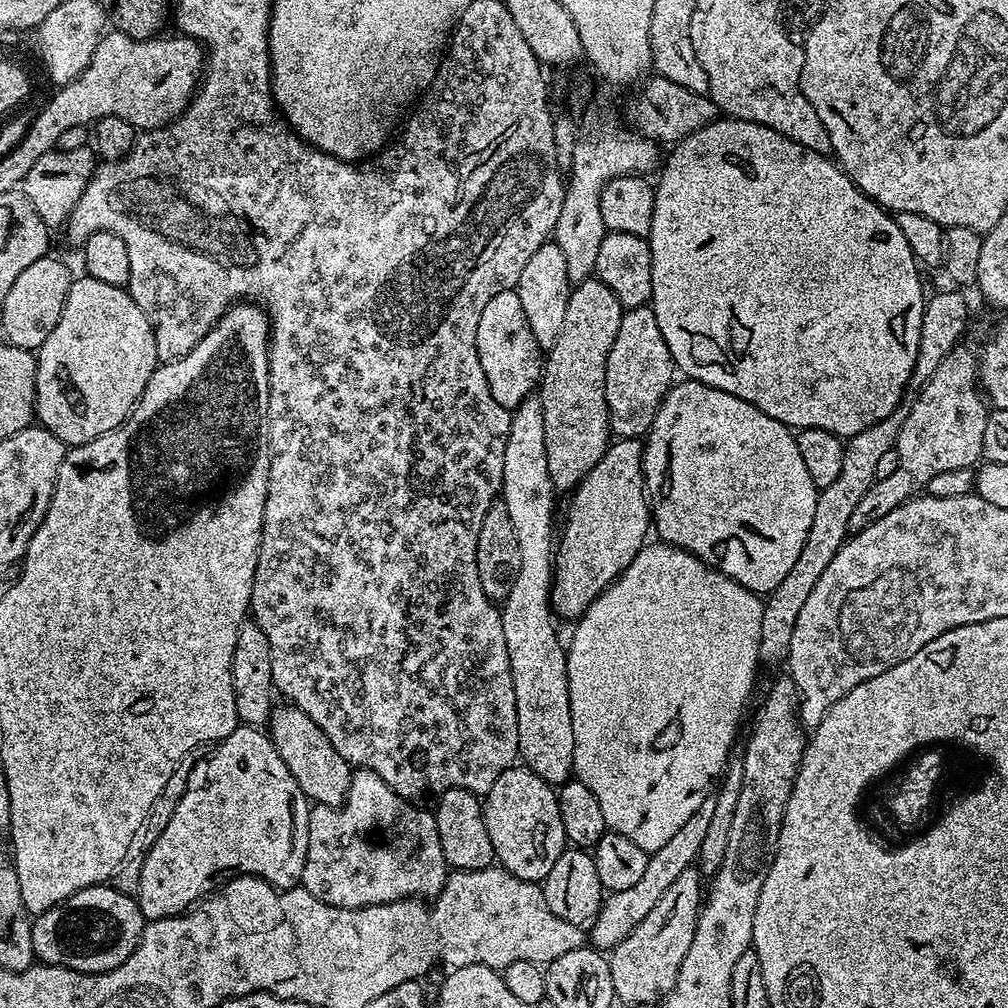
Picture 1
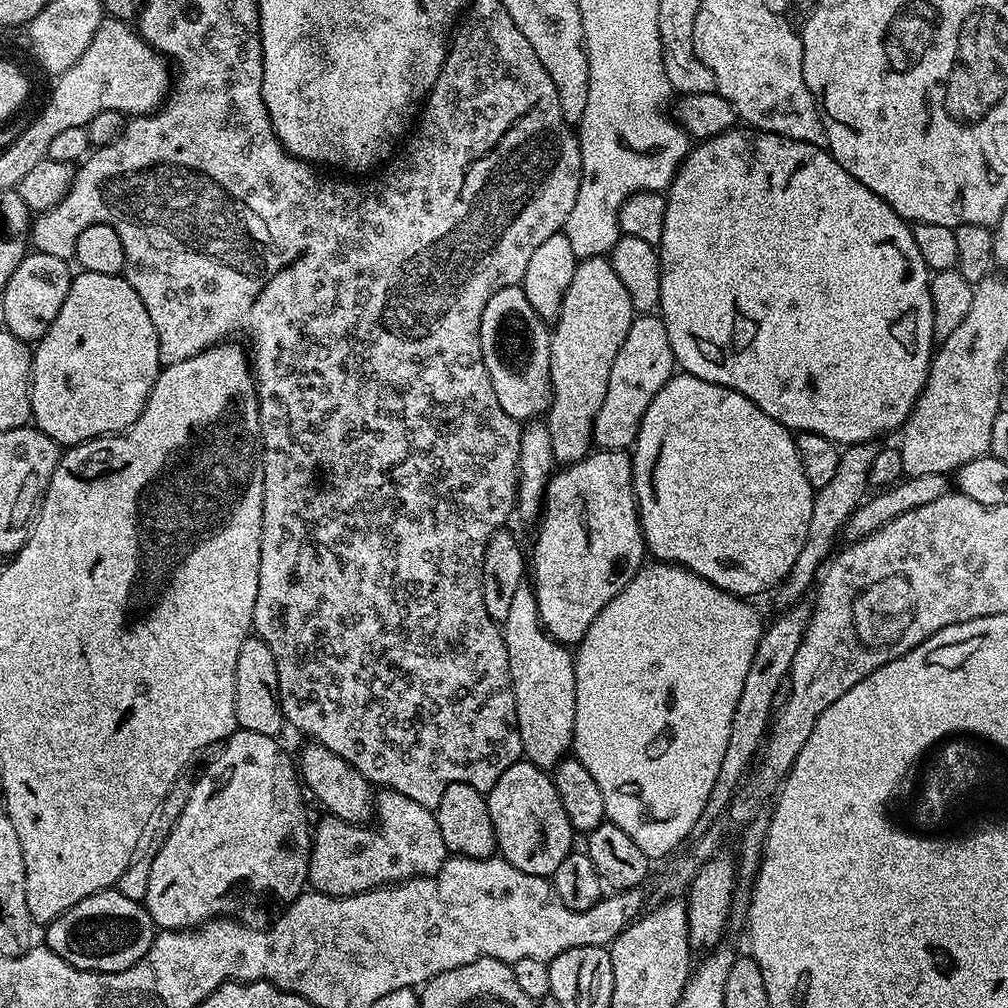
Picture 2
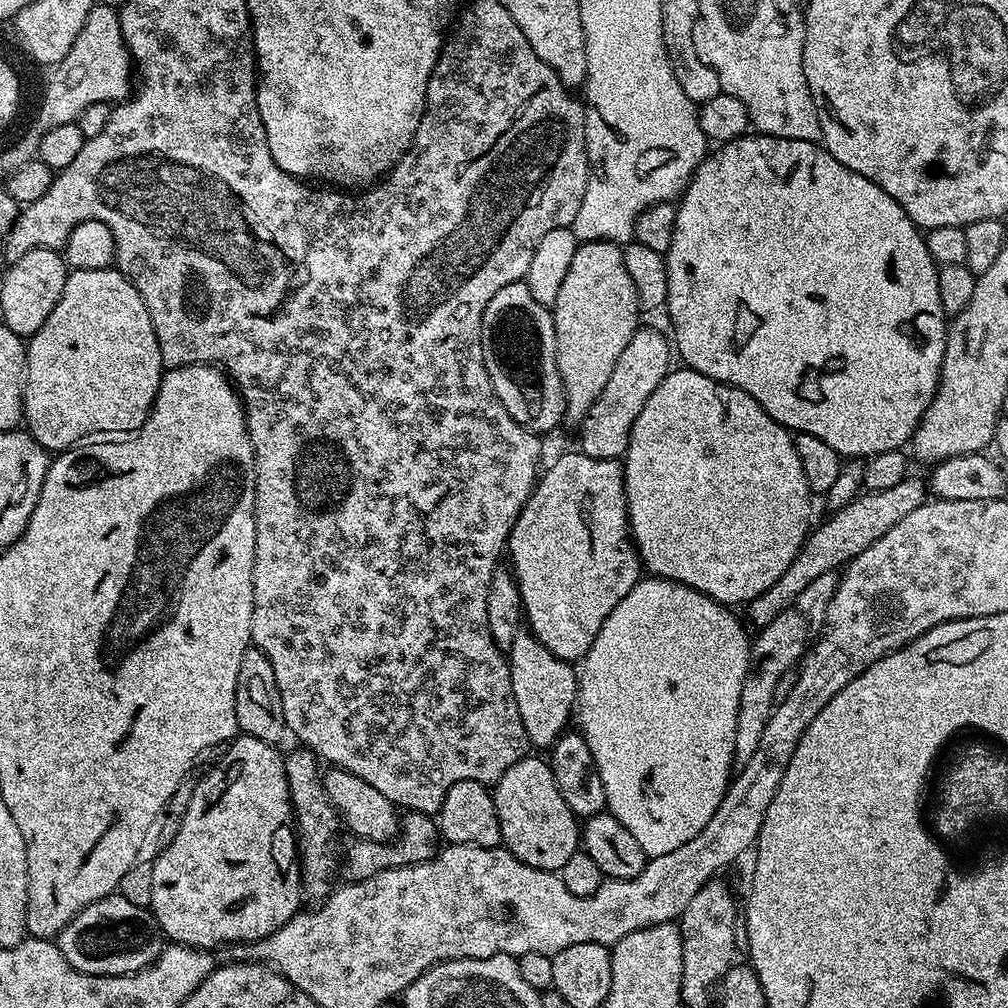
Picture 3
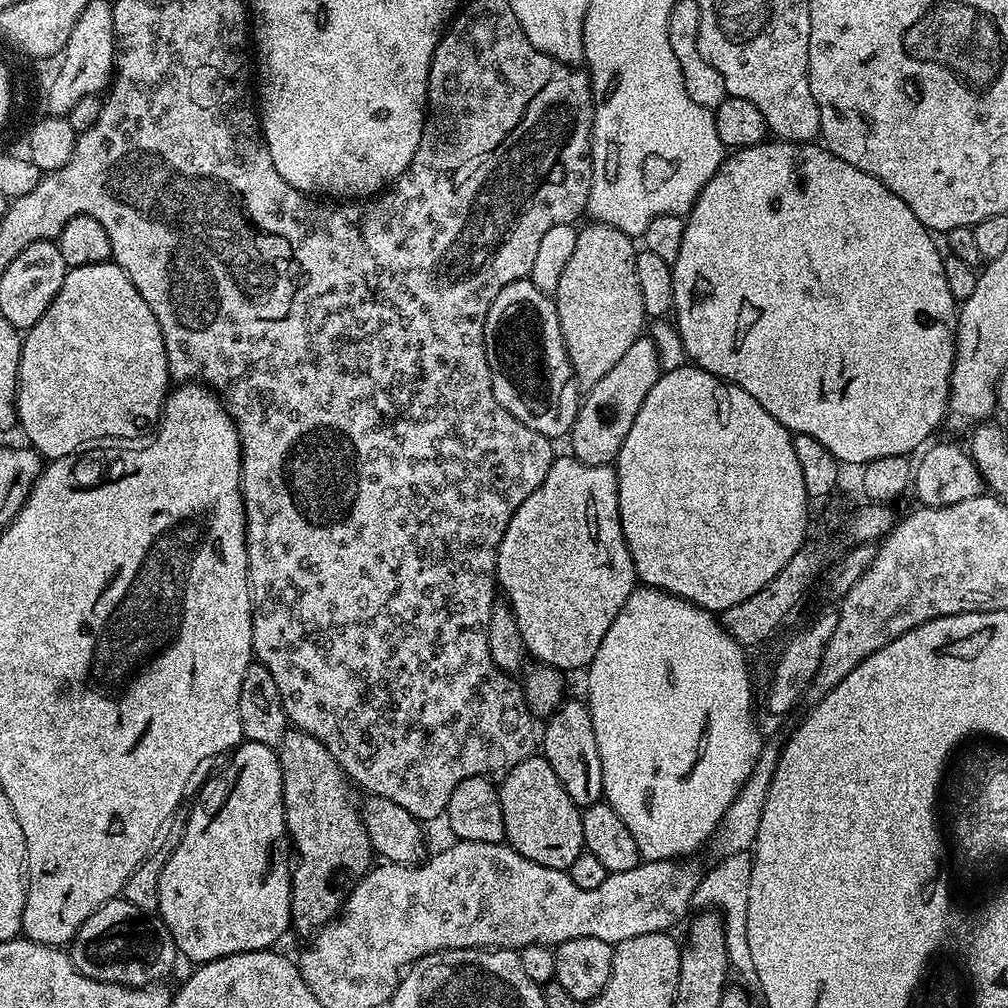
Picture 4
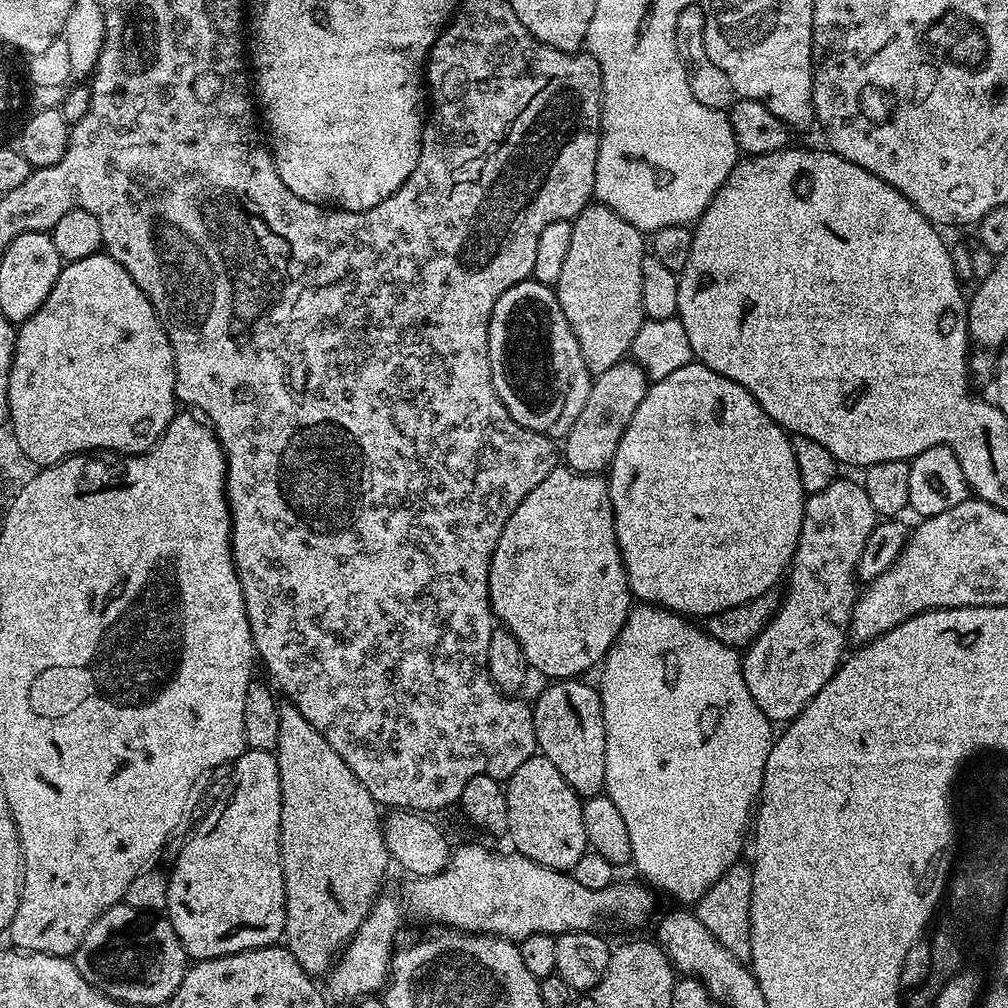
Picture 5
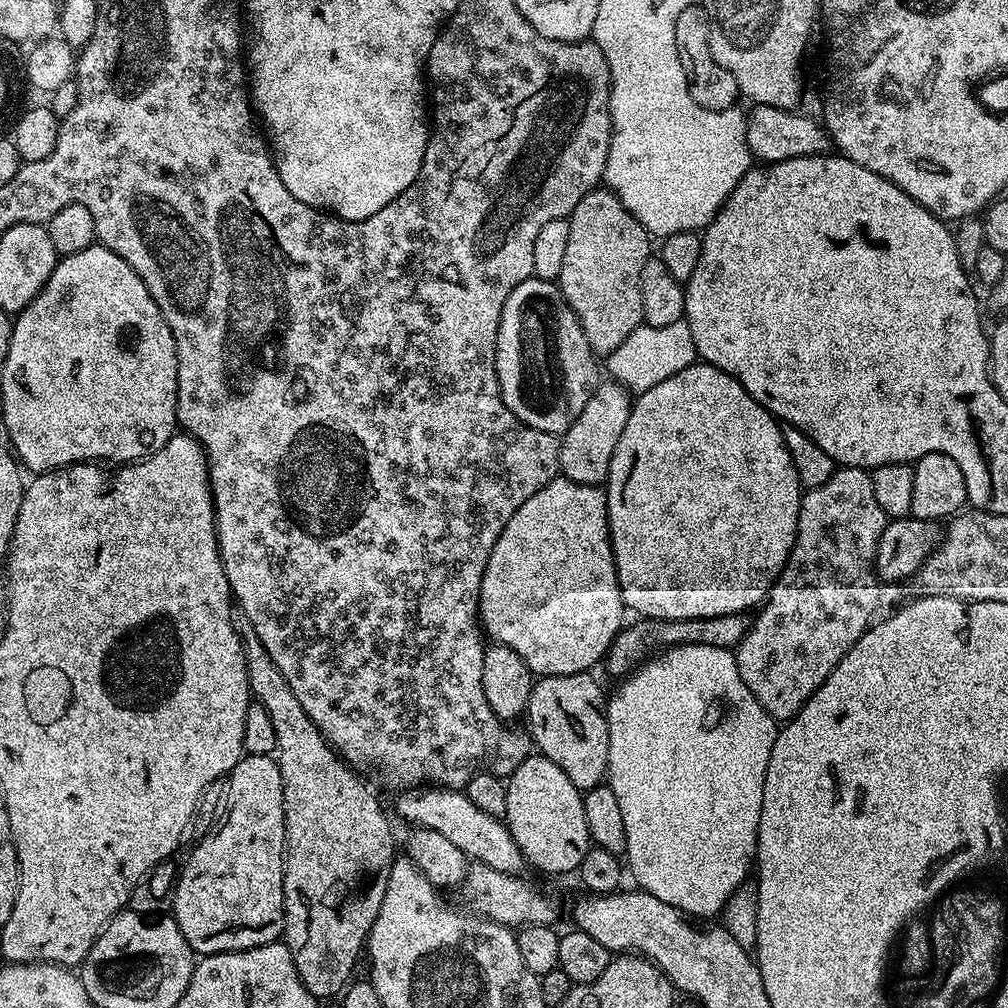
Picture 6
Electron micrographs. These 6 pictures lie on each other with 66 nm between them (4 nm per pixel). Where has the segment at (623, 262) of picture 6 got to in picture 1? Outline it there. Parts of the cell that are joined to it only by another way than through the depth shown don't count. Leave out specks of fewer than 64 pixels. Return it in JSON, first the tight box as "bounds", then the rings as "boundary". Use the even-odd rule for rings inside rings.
{"bounds":[538,278,625,493],"boundary":[[[589,278],[573,287],[570,298],[566,302],[566,318],[562,321],[562,334],[558,334],[558,342],[547,349],[538,395],[542,422],[546,426],[546,470],[550,474],[550,482],[557,493],[571,493],[594,466],[602,458],[610,443],[608,427],[608,407],[606,406],[606,358],[614,346],[614,337],[618,334],[618,326],[622,322],[625,309],[618,302],[614,290],[600,280]]]}

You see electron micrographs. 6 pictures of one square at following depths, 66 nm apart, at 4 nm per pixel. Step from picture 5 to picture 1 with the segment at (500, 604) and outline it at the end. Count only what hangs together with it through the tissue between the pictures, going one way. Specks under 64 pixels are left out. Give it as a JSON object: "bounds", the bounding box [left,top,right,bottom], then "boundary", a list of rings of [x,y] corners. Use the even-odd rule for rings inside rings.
{"bounds":[550,438,650,622],"boundary":[[[616,438],[609,443],[598,466],[590,470],[571,493],[564,529],[558,532],[558,547],[554,552],[554,583],[550,603],[552,611],[569,622],[575,622],[584,611],[626,570],[626,566],[644,547],[650,536],[648,493],[644,490],[644,445],[639,439]]]}

